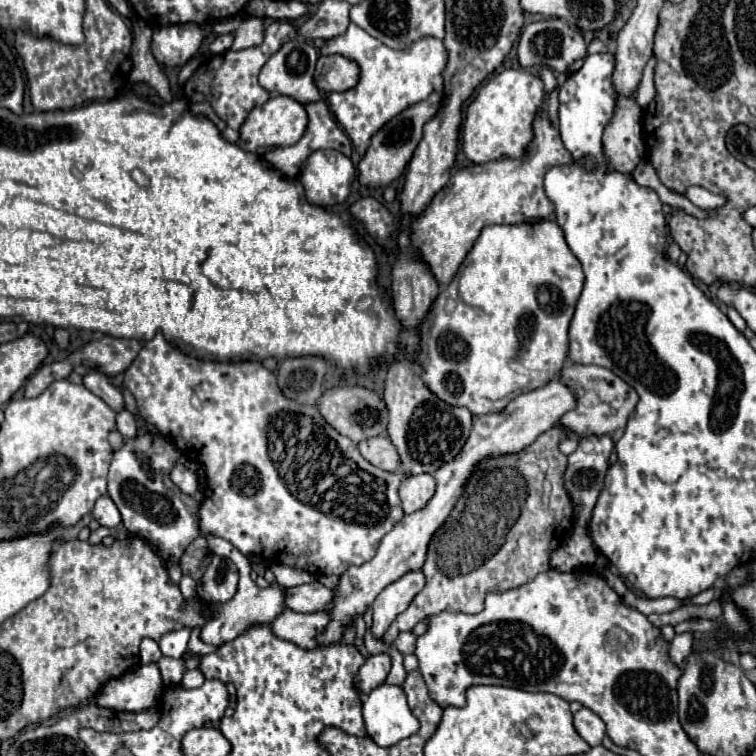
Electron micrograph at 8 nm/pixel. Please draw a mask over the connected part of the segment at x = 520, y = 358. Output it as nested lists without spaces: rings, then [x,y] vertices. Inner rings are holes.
[[[536,222],[536,224],[518,224],[518,226],[486,226],[478,240],[474,242],[472,250],[468,252],[468,256],[464,258],[464,262],[458,268],[460,272],[456,272],[454,280],[448,286],[442,286],[440,294],[436,296],[436,300],[432,302],[432,308],[428,312],[428,318],[425,319],[420,327],[421,342],[418,353],[414,360],[420,364],[422,368],[422,382],[424,386],[436,394],[440,400],[444,400],[450,406],[464,406],[468,408],[474,416],[478,414],[492,414],[492,412],[502,412],[508,402],[523,392],[534,390],[546,386],[552,378],[558,376],[558,372],[564,366],[564,360],[568,356],[568,326],[570,320],[574,316],[574,308],[576,308],[576,300],[580,296],[580,290],[584,286],[584,272],[582,266],[578,262],[578,258],[568,250],[568,244],[564,240],[564,234],[560,234],[560,226],[556,226],[556,222]],[[448,374],[456,374],[456,378],[460,378],[460,384],[454,386],[464,386],[464,390],[460,390],[460,394],[448,394],[448,386],[444,386],[444,378],[448,378]]]

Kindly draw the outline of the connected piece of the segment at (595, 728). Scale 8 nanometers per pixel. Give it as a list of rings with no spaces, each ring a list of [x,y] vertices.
[[[582,708],[574,714],[574,726],[582,740],[586,740],[590,746],[598,746],[606,734],[606,726],[600,716],[590,712],[588,708]]]

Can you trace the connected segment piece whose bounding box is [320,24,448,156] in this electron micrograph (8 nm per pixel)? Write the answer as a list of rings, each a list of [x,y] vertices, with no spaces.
[[[350,24],[342,36],[332,38],[326,46],[320,48],[322,56],[328,54],[342,54],[350,58],[360,68],[358,84],[348,92],[334,92],[328,96],[330,112],[336,116],[338,124],[344,128],[348,138],[352,140],[358,154],[364,156],[366,148],[370,146],[372,136],[394,116],[404,112],[416,102],[426,100],[432,92],[442,90],[442,70],[448,62],[448,50],[444,48],[442,40],[424,36],[412,46],[404,50],[392,50],[384,46],[380,40],[366,34],[356,24]]]

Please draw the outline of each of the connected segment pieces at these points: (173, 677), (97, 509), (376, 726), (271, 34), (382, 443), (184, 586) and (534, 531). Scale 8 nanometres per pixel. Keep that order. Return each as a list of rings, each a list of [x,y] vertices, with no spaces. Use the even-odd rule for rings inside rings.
[[[162,656],[158,660],[158,668],[160,668],[160,674],[162,674],[162,680],[164,684],[178,684],[186,672],[186,666],[184,666],[184,656],[182,658],[168,658],[168,656]]]
[[[100,496],[96,500],[92,516],[100,522],[100,526],[108,526],[108,528],[114,528],[114,526],[118,526],[122,522],[120,512],[118,512],[116,504],[110,500],[110,496]]]
[[[382,684],[374,688],[364,698],[362,712],[368,736],[382,748],[398,744],[400,740],[416,734],[420,728],[400,686]]]
[[[274,20],[270,24],[266,24],[264,28],[264,42],[260,46],[252,46],[252,48],[244,48],[244,50],[228,50],[224,54],[218,54],[214,58],[210,58],[206,64],[202,64],[196,74],[192,76],[192,82],[194,82],[194,88],[198,92],[204,94],[204,98],[212,104],[216,116],[220,120],[224,120],[228,126],[226,130],[222,132],[224,138],[228,142],[236,142],[238,136],[240,136],[240,126],[242,122],[246,120],[248,112],[256,106],[262,106],[270,94],[268,90],[264,90],[260,84],[258,84],[258,74],[260,74],[260,68],[266,64],[266,60],[288,40],[288,38],[296,38],[296,26],[290,24],[290,22],[280,22],[280,20]]]
[[[384,434],[358,442],[358,450],[370,464],[374,464],[382,470],[394,472],[396,466],[400,466],[400,458],[396,454],[396,448],[392,446],[392,442],[388,442],[388,438]]]
[[[187,575],[182,577],[179,583],[179,588],[185,600],[189,600],[190,598],[195,596],[196,585],[197,585],[197,582],[192,577]]]
[[[554,426],[528,446],[530,452],[538,458],[546,458],[550,466],[554,466],[552,496],[546,512],[542,512],[544,472],[536,462],[524,462],[522,454],[504,454],[484,458],[476,464],[462,496],[428,544],[426,562],[422,566],[426,586],[392,622],[382,638],[386,644],[392,644],[400,632],[412,630],[430,614],[440,614],[444,610],[478,614],[484,608],[488,592],[518,588],[532,582],[540,572],[550,570],[550,556],[562,542],[562,532],[564,536],[570,532],[574,514],[564,488],[564,470],[568,460],[558,450],[562,440],[566,440],[566,430],[562,426]],[[440,568],[446,568],[446,574],[442,574]]]

